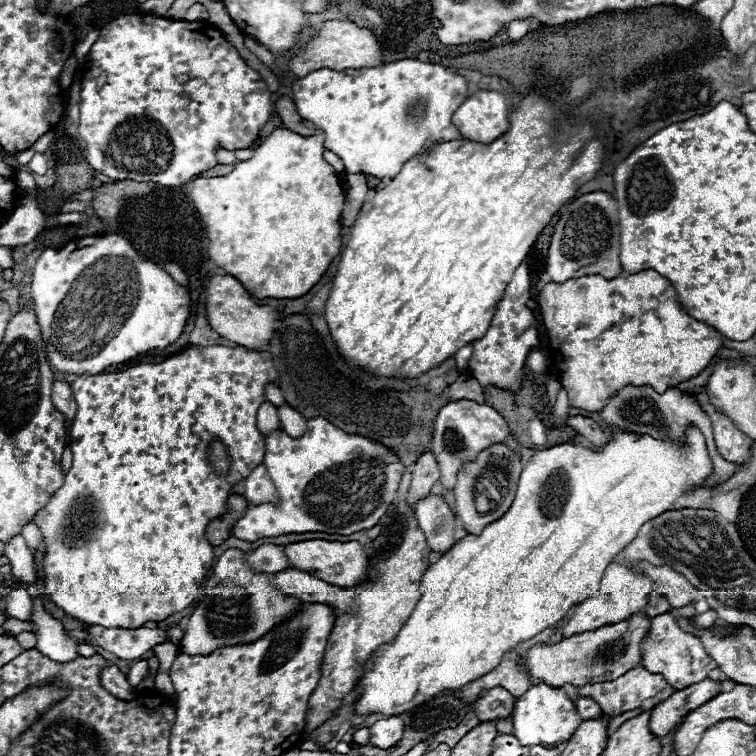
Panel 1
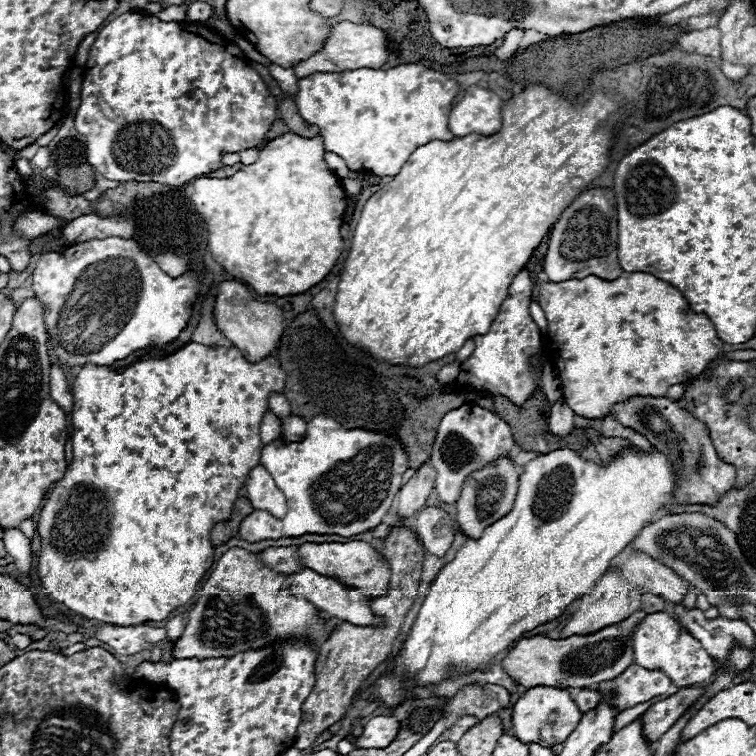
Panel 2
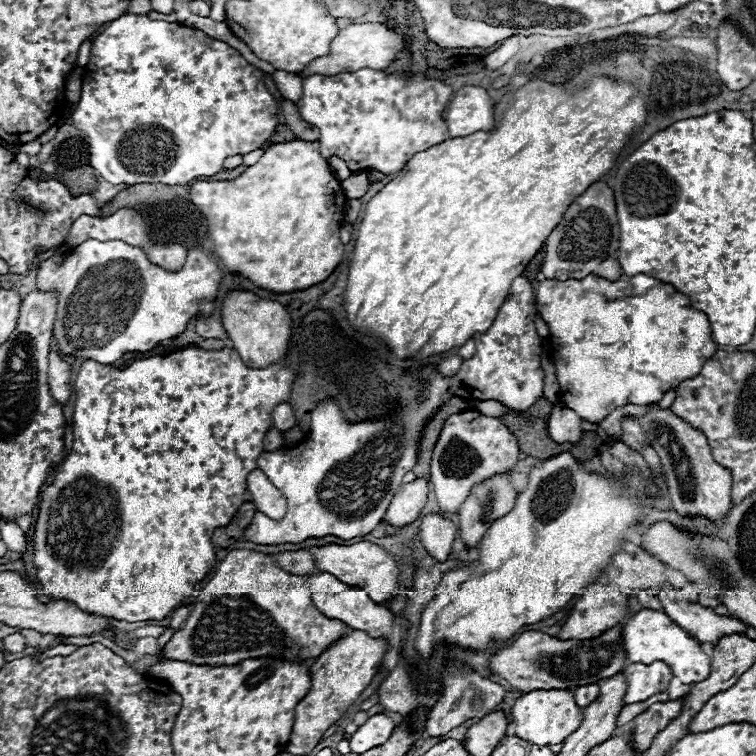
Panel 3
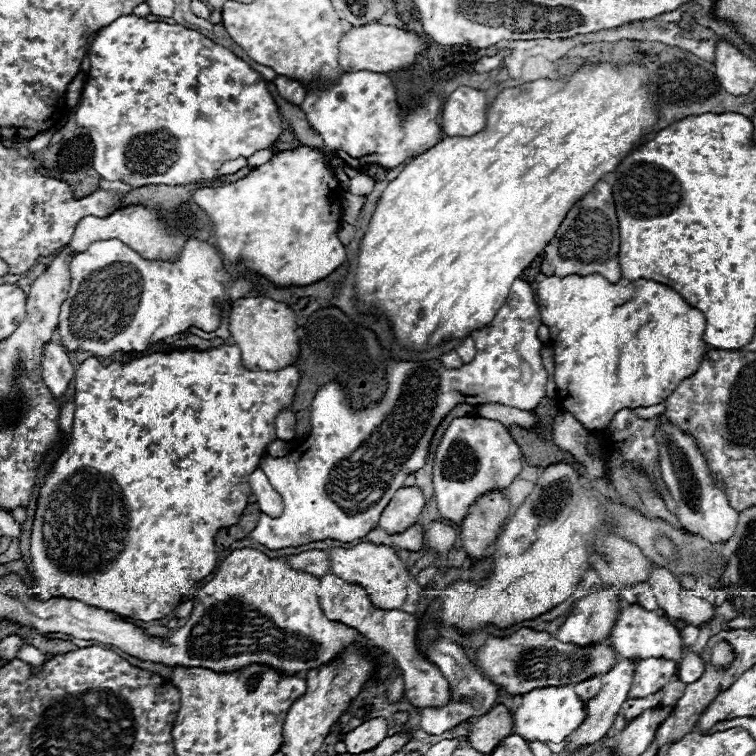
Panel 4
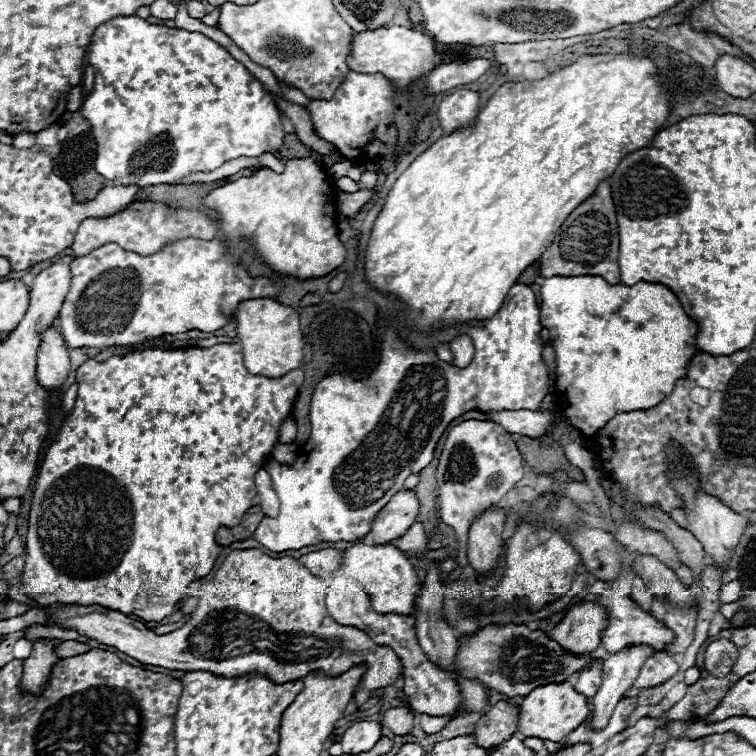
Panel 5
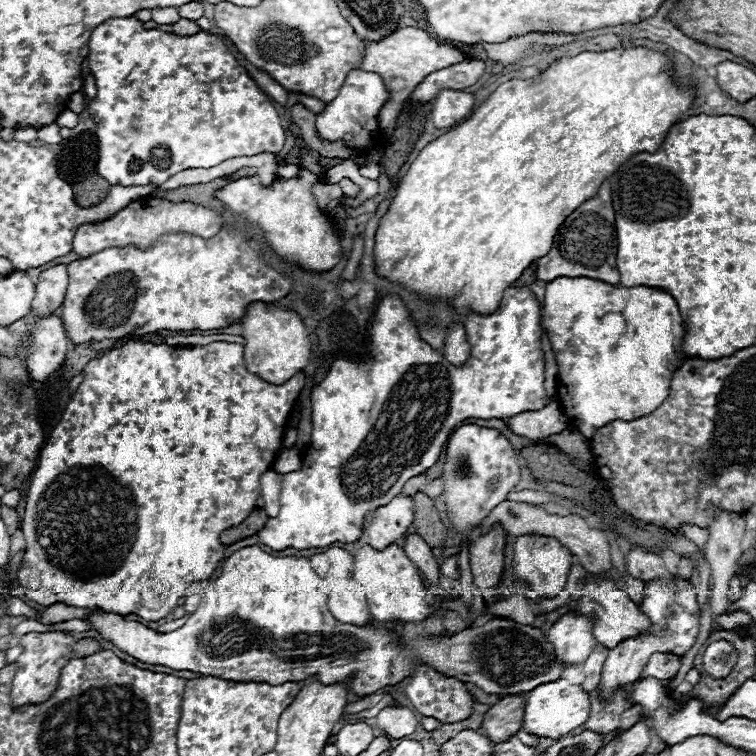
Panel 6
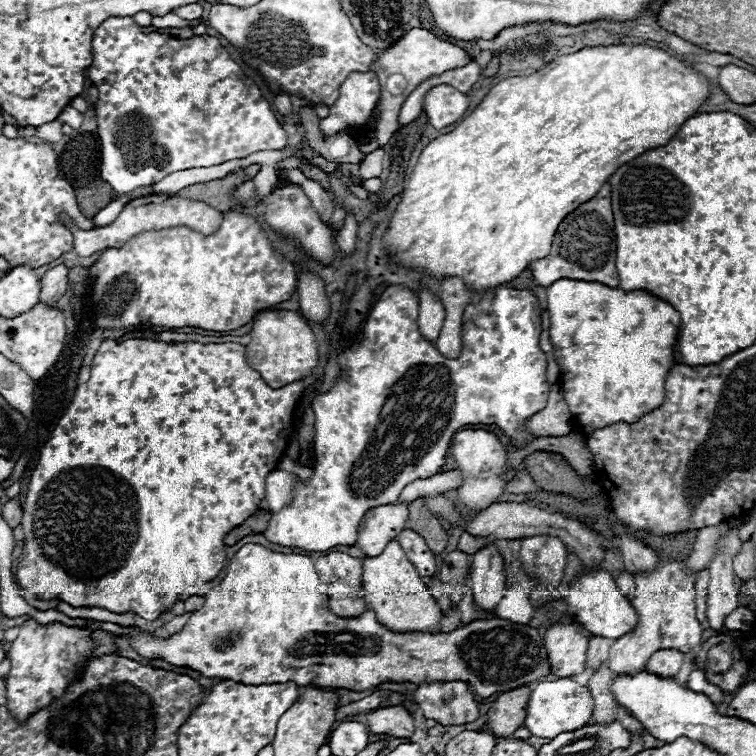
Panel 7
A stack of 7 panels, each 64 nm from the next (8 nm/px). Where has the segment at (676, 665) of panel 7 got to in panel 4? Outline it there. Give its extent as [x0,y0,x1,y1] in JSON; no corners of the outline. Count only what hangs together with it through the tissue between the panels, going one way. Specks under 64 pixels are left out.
[628,658,676,698]

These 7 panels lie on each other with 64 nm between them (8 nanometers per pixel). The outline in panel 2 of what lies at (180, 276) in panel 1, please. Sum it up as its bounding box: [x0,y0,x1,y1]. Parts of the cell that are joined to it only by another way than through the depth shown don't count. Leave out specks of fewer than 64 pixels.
[156,252,186,278]

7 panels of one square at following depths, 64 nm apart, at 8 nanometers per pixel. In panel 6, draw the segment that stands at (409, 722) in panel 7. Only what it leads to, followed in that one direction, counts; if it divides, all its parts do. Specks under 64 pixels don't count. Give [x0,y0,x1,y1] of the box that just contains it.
[376,708,416,739]

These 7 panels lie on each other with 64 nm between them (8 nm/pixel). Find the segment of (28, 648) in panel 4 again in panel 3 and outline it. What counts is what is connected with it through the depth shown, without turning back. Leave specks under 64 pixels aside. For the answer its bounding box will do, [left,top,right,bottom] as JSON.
[37,644,78,662]

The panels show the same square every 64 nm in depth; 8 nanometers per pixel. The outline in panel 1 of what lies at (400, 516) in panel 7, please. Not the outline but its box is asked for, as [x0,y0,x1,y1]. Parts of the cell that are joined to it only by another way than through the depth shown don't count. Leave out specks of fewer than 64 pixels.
[408,450,440,506]

